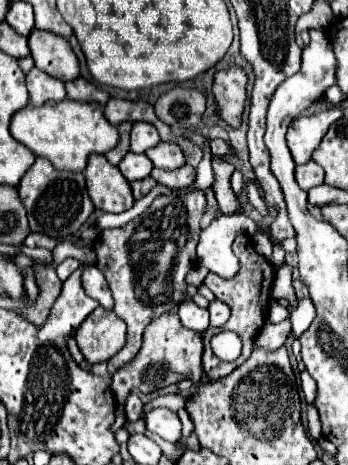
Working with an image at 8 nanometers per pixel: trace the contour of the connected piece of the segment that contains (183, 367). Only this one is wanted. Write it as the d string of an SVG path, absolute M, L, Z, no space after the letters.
M165 314L159 318L153 318L149 328L145 328L143 336L143 346L137 352L137 356L125 364L125 368L119 368L117 374L113 376L111 388L117 394L117 402L125 404L125 398L133 388L139 388L145 394L151 394L155 390L161 390L165 386L177 384L185 378L191 382L199 382L203 376L203 366L201 366L201 354L203 354L203 340L201 334L185 328L179 322L179 316L175 314Z

